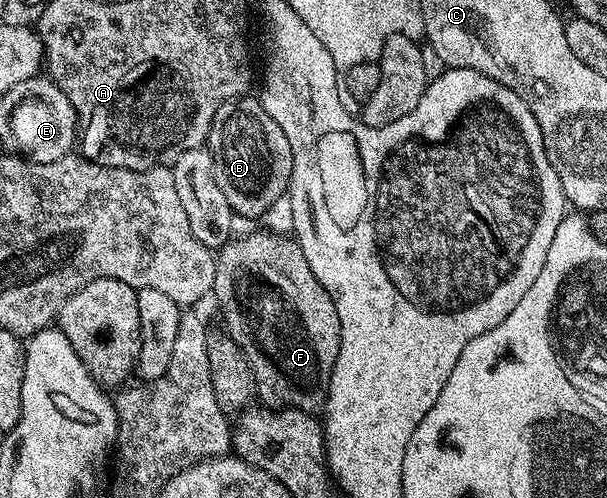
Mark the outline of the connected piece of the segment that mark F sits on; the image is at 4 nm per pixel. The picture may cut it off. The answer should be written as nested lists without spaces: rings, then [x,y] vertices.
[[[270,230],[262,231],[244,240],[232,239],[218,249],[213,296],[223,307],[226,331],[239,343],[245,358],[249,358],[258,399],[272,410],[296,408],[315,414],[327,403],[329,382],[341,346],[341,322],[333,298],[329,298],[325,286],[317,282],[313,270],[309,270],[309,262],[305,262],[299,245]]]

